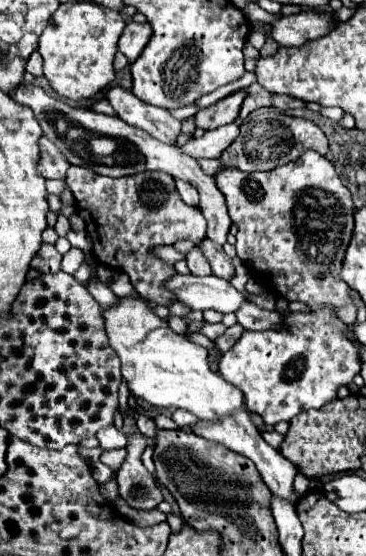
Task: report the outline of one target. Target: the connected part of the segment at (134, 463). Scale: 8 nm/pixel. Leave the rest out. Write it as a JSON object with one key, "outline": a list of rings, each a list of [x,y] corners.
{"outline":[[[141,433],[127,435],[127,457],[117,471],[119,495],[135,509],[153,509],[163,499],[161,489],[153,475],[141,463],[141,455],[147,449],[147,437]]]}

